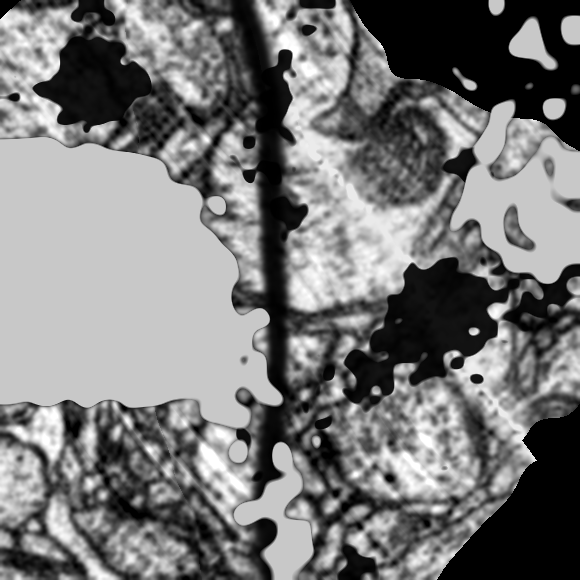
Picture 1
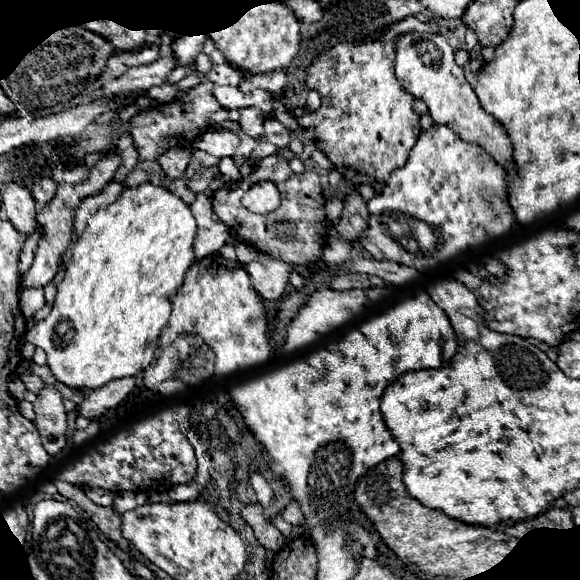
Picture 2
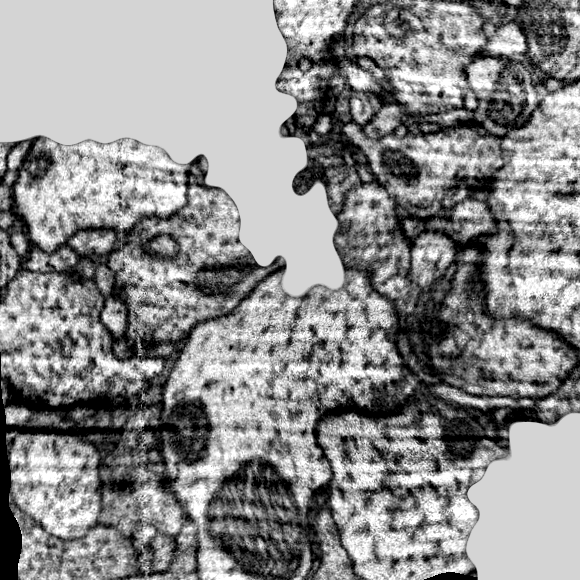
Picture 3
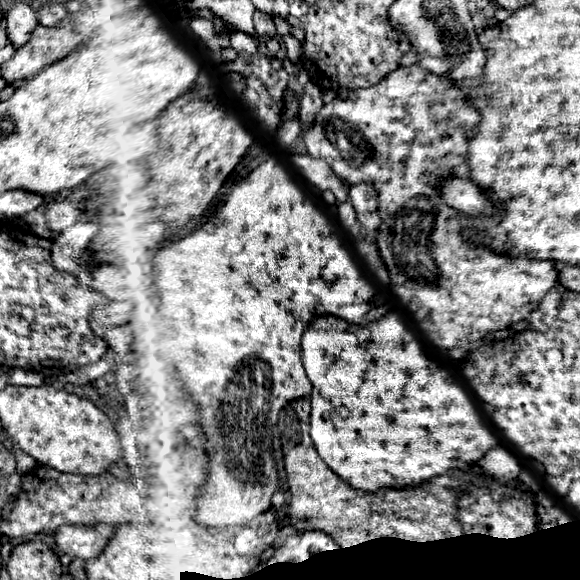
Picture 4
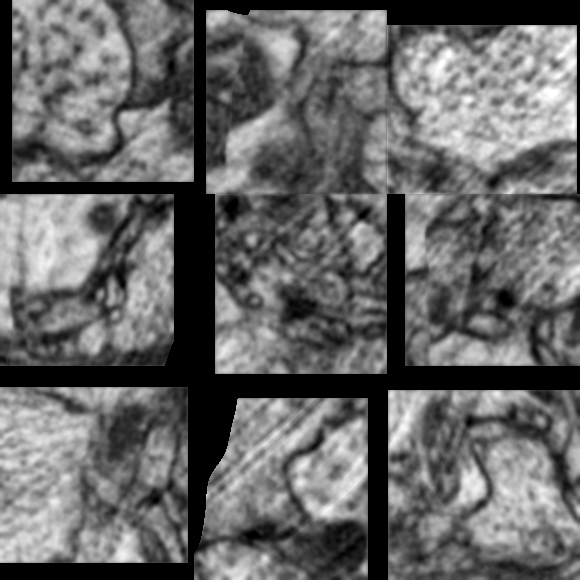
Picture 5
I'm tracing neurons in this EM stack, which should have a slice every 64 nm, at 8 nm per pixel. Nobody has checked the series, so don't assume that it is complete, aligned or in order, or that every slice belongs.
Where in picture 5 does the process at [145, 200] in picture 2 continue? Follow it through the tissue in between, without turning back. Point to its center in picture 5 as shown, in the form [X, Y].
[38, 211]

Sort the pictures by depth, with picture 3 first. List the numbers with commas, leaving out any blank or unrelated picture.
3, 5, 1, 4, 2

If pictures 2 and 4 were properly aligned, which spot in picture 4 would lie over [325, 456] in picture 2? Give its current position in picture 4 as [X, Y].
[251, 365]

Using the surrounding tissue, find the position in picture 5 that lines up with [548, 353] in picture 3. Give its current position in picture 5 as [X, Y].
[216, 574]

